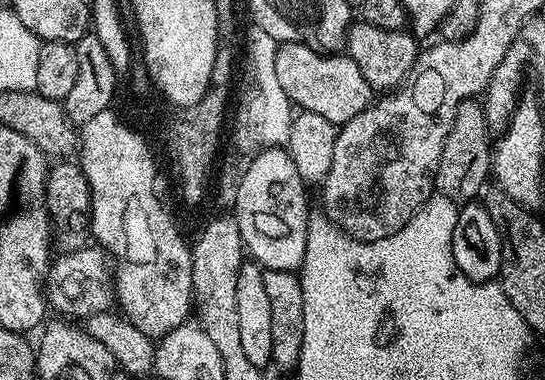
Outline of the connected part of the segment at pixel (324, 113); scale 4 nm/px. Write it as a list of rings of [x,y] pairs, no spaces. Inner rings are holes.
[[[284,43],[279,46],[276,53],[276,74],[281,88],[284,89],[284,93],[295,108],[320,113],[320,117],[328,117],[328,121],[332,121],[336,125],[352,121],[352,117],[356,117],[356,113],[369,107],[372,102],[370,83],[364,81],[364,73],[360,73],[356,61],[352,61],[350,56],[345,53],[317,51],[303,43]]]

